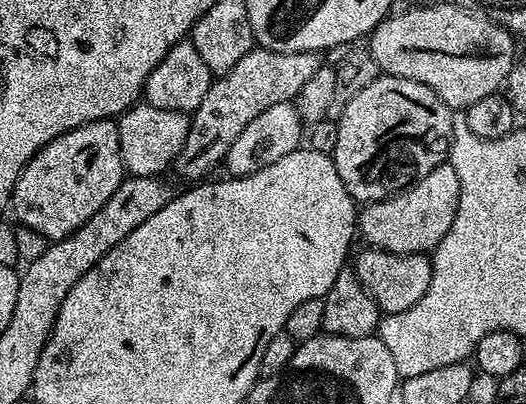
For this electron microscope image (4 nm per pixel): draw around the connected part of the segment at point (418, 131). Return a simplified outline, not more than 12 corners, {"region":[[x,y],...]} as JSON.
{"region":[[384,75],[336,118],[354,202],[387,199],[449,156],[454,110]]}

